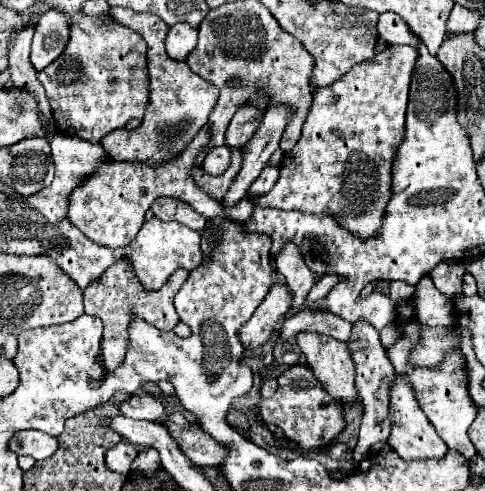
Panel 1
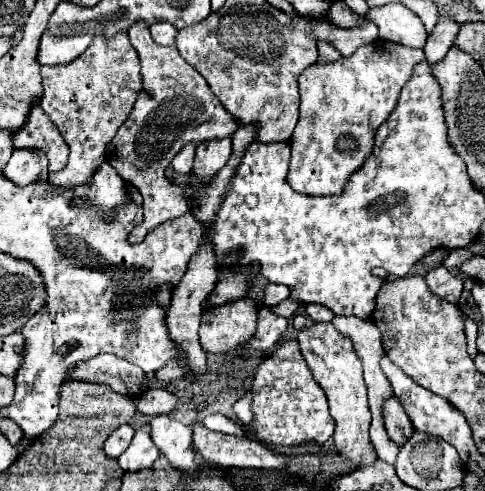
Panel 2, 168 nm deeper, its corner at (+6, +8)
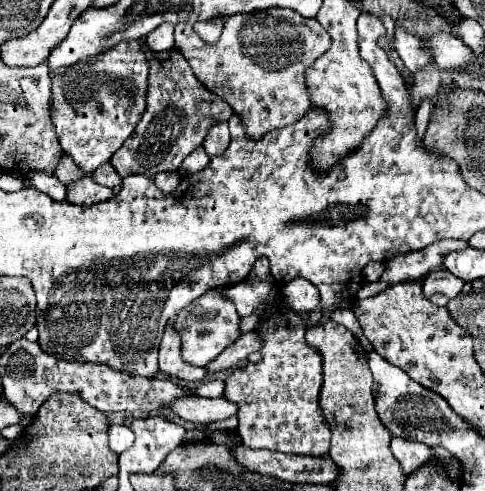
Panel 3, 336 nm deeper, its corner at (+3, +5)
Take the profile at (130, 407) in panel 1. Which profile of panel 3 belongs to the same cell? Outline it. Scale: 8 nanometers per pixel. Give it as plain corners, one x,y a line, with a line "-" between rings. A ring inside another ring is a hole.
185,395
181,399
175,399
175,403
169,403
167,407
161,407
159,411
169,409
183,417
189,423
205,425
213,421
223,421
225,417
231,417
237,413
237,405
227,401
225,397
219,399
207,399
199,395

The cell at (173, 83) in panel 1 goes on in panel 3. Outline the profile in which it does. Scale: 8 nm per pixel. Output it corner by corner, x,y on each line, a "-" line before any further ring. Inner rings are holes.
139,39
139,43
149,63
147,107
131,137
111,157
111,165
121,179
129,175
147,175
153,179
161,171
177,171
183,159
203,145
211,123
219,123
219,119
229,119
233,115
231,107
223,99
199,83
189,63
177,49
155,53
149,51
145,39

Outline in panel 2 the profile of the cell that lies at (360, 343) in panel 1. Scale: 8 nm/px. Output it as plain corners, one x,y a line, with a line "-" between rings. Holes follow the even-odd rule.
392,396
388,404
384,404
384,424
390,440
396,442
398,448
404,446
414,432
412,422
408,420
404,408
400,408
400,400
396,400
396,396

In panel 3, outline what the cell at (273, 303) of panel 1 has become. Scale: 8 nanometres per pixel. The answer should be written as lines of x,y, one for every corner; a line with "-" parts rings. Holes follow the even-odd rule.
205,293
199,299
191,301
183,311
175,317
175,329
181,333
183,339
183,359
191,365
207,365
211,363
219,353
225,351
231,343
235,343
241,337
241,315
235,311
235,305
231,299
223,299
219,293

